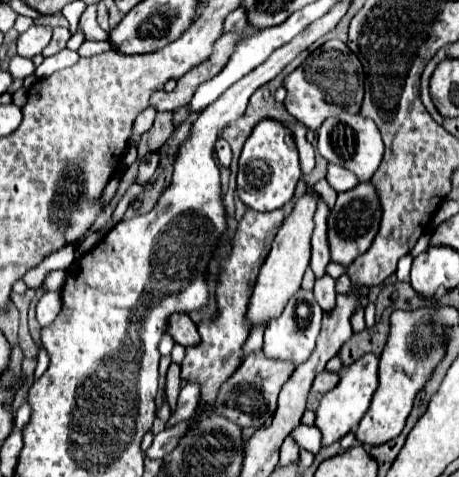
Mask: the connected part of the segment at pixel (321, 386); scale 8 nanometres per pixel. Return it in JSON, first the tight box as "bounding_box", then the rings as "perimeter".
{"bounding_box":[313,371,339,393],"perimeter":[[[323,371],[323,373],[319,373],[317,377],[315,377],[315,381],[313,381],[313,391],[317,391],[317,393],[327,393],[327,391],[331,391],[335,385],[339,383],[339,373],[331,373],[331,371]]]}

